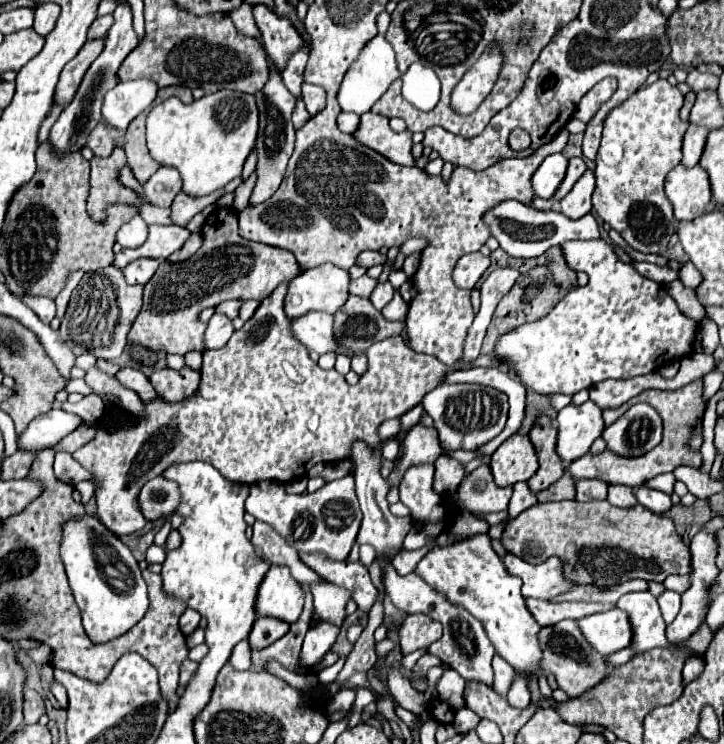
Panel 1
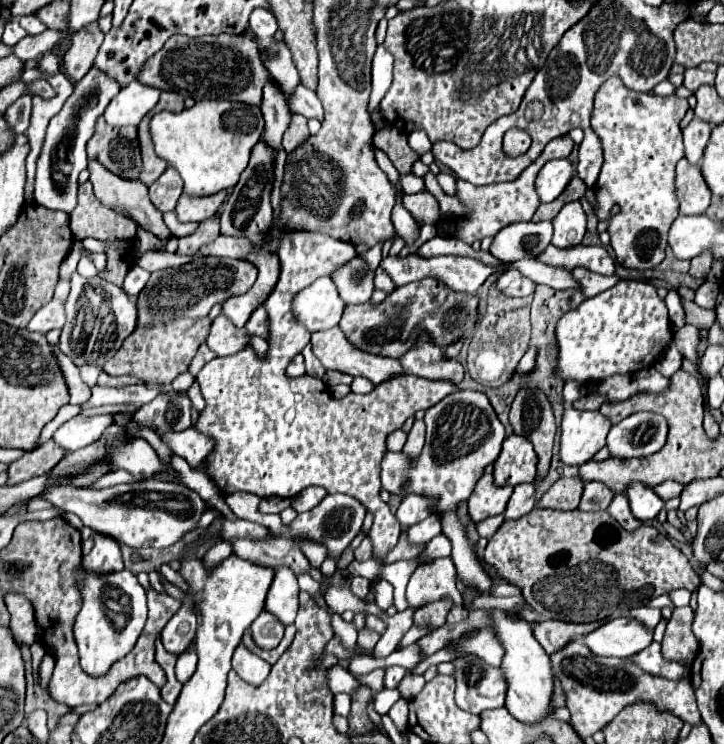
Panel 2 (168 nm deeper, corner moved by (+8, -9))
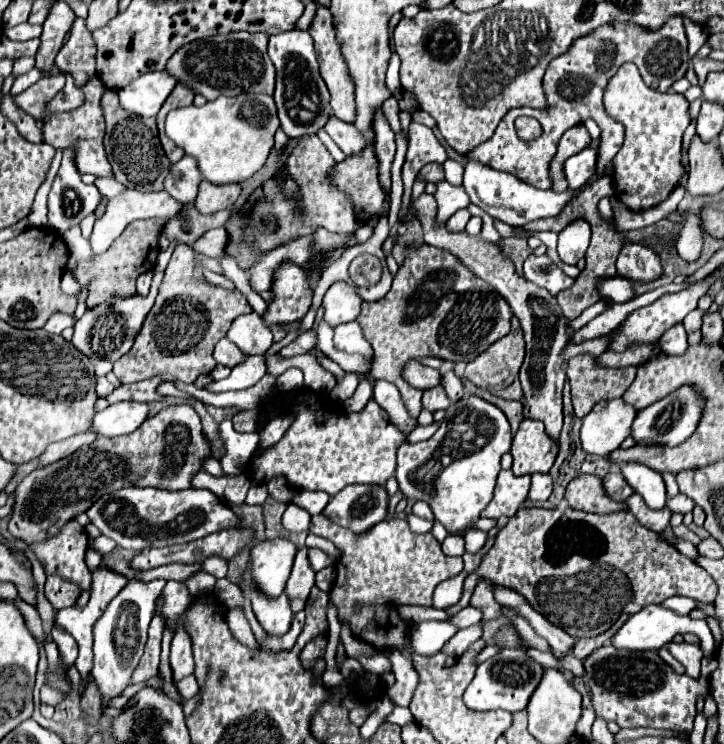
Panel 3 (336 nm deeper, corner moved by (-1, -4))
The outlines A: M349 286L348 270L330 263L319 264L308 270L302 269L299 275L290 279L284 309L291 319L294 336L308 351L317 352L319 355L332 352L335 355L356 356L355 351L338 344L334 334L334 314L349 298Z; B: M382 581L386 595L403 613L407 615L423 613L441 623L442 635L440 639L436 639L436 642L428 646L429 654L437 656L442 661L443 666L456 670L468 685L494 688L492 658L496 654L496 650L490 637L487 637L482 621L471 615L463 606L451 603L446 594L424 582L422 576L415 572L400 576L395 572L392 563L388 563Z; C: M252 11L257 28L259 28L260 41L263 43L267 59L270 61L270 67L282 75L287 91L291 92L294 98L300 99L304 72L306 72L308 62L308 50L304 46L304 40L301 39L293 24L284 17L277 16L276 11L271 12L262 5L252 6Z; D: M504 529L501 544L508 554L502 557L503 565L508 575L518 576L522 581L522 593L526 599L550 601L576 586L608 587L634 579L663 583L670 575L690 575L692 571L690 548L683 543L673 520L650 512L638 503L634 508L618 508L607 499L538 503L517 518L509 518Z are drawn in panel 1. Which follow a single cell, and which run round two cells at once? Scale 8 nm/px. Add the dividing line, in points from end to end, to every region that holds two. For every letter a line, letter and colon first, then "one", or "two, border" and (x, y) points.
A: two, border (333, 315), (323, 311), (312, 310), (305, 315), (291, 319)
B: one
C: two, border (304, 48), (296, 51), (289, 58), (284, 70), (280, 73)
D: two, border (508, 553), (528, 563), (556, 556), (562, 562), (562, 576), (576, 585)

